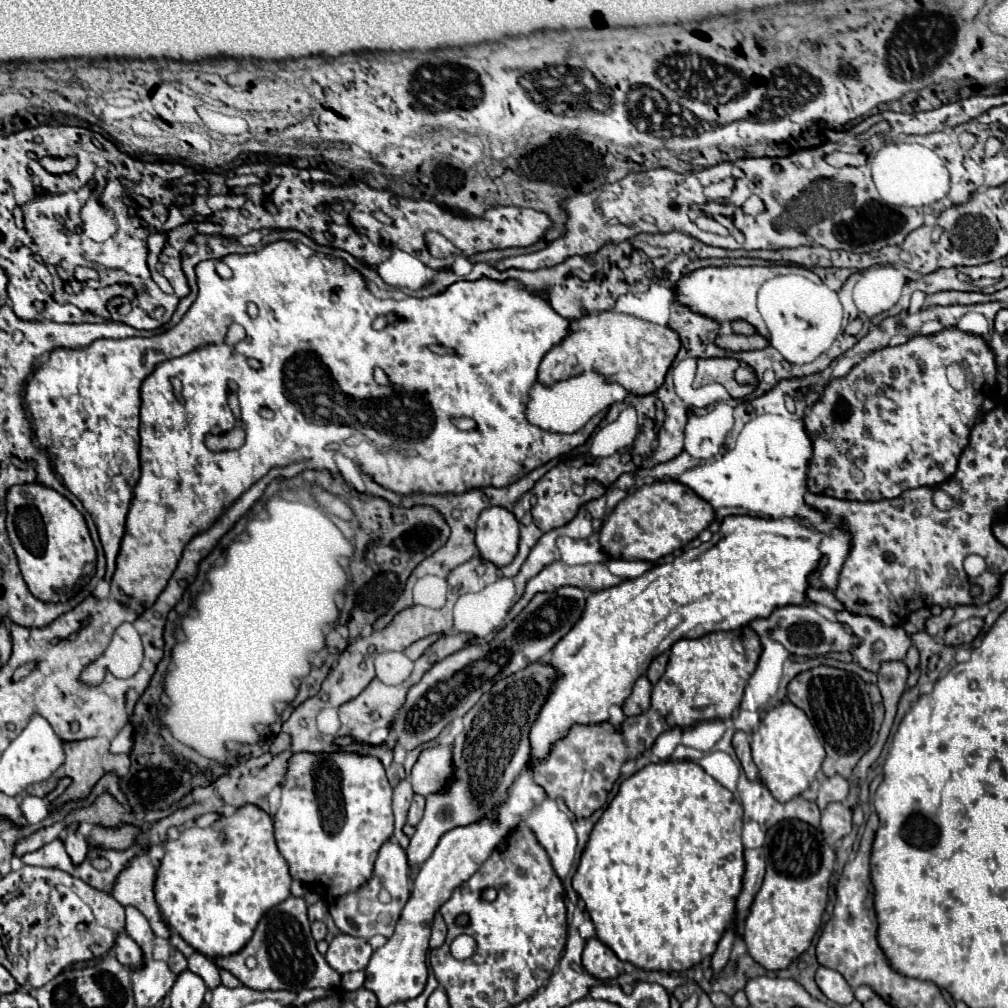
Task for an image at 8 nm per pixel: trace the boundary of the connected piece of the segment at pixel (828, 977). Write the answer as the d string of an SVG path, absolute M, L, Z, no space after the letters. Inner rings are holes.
M818 966L816 970L816 984L818 988L822 990L822 994L840 1004L840 1006L846 1006L854 1000L854 990L848 986L848 982L844 980L844 976L832 968L826 968L826 966Z

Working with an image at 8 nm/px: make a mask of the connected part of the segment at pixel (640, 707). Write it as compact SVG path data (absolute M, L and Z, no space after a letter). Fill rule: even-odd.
M640 676L634 684L632 694L628 696L628 700L622 704L622 710L626 716L636 716L642 714L648 706L650 706L650 692L652 692L652 684L648 682L646 676Z

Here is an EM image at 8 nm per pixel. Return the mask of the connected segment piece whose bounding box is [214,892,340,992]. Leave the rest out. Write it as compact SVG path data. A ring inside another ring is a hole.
M308 892L304 898L290 896L282 904L270 908L258 922L258 928L248 944L232 956L214 958L214 964L222 970L232 972L244 986L254 988L254 990L298 992L302 988L316 988L316 986L334 988L336 984L340 984L340 974L332 970L330 964L324 960L324 956L316 950L316 942L310 934L310 922L306 916L306 908L318 900L320 898L314 892ZM248 956L254 956L258 960L254 970L246 968L244 964Z

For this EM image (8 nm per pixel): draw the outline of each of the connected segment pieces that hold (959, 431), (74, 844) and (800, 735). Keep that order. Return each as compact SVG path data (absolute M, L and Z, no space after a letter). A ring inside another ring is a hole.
M958 328L942 330L934 336L914 336L906 344L870 352L848 372L848 376L834 378L804 416L804 428L814 450L808 464L808 492L840 500L876 502L898 498L910 488L940 486L954 476L982 402L994 382L996 360L992 350L980 336L960 332ZM952 364L962 366L964 374L970 374L962 390L954 388L946 376Z
M70 830L68 840L64 842L64 846L66 846L66 852L68 852L68 856L72 858L74 864L82 864L86 860L86 856L88 856L88 842L78 830Z
M784 702L766 712L760 728L752 734L750 746L760 780L780 802L788 802L808 790L824 760L824 746L818 740L808 716L792 702Z

